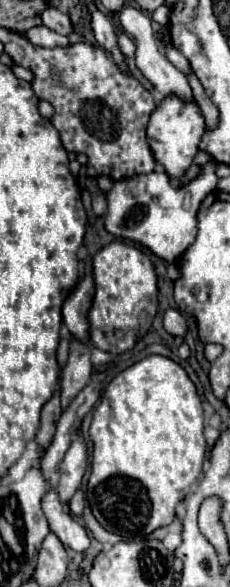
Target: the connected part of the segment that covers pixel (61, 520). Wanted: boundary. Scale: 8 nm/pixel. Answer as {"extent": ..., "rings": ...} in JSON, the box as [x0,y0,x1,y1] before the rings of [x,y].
{"extent":[43,489,89,553],"rings":[[[49,489],[47,495],[43,497],[43,511],[49,521],[51,531],[61,539],[65,547],[79,551],[79,553],[89,549],[89,535],[85,527],[71,513],[63,511],[61,501],[53,489]]]}

